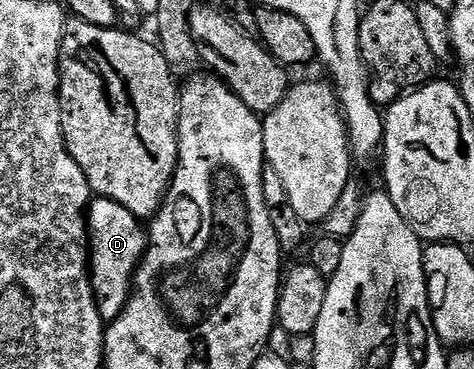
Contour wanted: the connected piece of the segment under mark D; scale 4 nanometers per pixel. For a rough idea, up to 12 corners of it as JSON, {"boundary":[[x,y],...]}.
{"boundary":[[87,208],[89,280],[101,322],[123,313],[145,256],[142,220]]}

